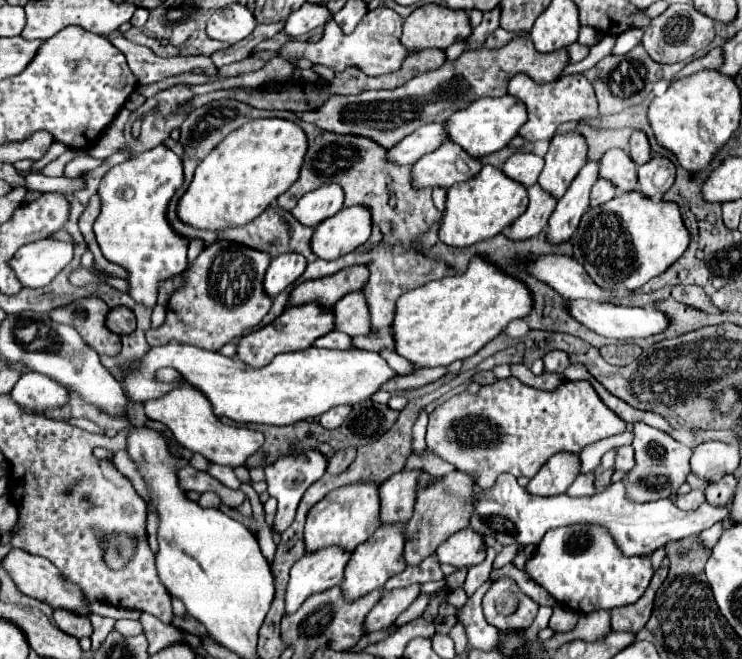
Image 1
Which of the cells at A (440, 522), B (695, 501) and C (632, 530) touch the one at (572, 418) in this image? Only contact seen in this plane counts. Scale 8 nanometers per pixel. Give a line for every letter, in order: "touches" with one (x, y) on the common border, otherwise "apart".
A: touches (464, 472)
B: apart
C: touches (500, 474)

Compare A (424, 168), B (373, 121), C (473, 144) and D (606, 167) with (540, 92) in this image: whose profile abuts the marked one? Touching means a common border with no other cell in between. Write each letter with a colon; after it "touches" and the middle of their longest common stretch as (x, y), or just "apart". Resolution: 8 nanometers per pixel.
A: apart
B: touches (530, 78)
C: touches (525, 107)
D: apart

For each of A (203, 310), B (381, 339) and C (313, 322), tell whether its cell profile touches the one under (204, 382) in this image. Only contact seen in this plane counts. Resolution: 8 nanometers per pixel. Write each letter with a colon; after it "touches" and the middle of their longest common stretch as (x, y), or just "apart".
A: touches (186, 343)
B: touches (366, 349)
C: touches (272, 359)

